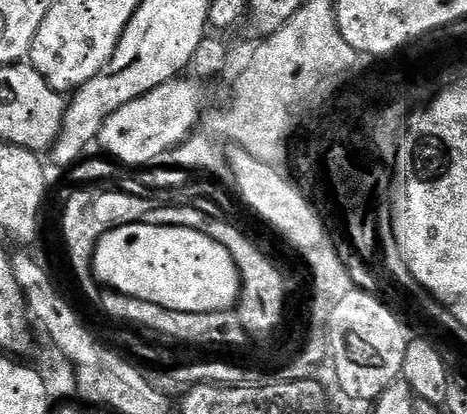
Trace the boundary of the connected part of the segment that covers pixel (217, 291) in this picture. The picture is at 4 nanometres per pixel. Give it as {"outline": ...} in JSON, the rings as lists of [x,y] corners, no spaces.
{"outline":[[[117,225],[98,238],[92,277],[107,290],[181,313],[225,313],[239,304],[242,277],[236,263],[214,237],[175,225]]]}

